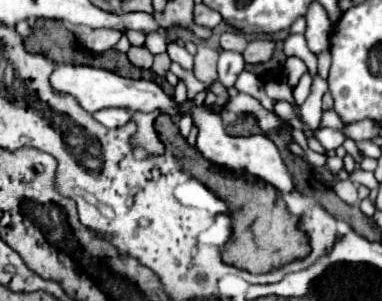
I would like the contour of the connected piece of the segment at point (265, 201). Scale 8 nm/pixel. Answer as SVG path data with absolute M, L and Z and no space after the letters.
M176 135L176 157L180 159L182 171L190 171L194 179L198 179L202 185L206 185L210 191L214 191L226 205L232 219L232 237L226 241L222 249L222 261L226 265L234 265L238 269L244 269L248 273L268 273L272 269L278 269L284 263L290 263L294 259L306 257L310 253L308 239L302 231L296 227L296 217L286 211L286 205L280 197L280 193L274 187L268 187L260 179L252 179L248 175L234 175L230 171L218 169L216 165L208 163L196 147L190 147L186 141L180 147L180 137Z

